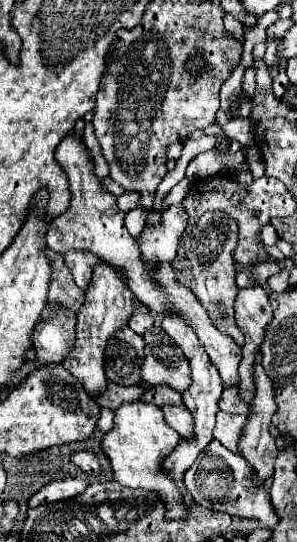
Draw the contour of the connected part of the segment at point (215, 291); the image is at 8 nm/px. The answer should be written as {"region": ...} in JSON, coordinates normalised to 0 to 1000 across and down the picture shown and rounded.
{"region":[[[690,391],[663,413],[650,417],[643,432],[630,432],[623,446],[616,446],[616,461],[623,461],[623,476],[636,483],[643,494],[643,539],[670,550],[670,557],[684,561],[684,568],[697,572],[710,594],[751,609],[764,620],[778,620],[791,627],[791,635],[818,635],[818,613],[791,601],[791,576],[785,576],[785,557],[798,546],[798,524],[791,524],[791,454],[798,454],[805,432],[798,432],[798,410],[758,395],[758,391]]]}

